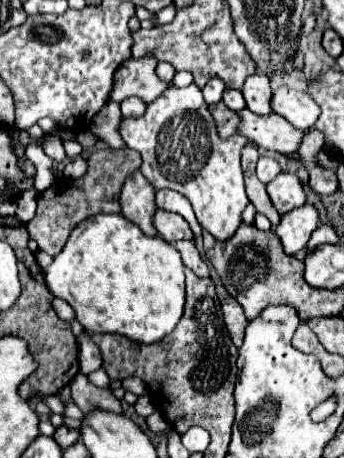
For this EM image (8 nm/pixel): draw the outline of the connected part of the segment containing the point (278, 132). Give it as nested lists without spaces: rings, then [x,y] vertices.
[[[243,108],[237,112],[237,116],[239,116],[237,134],[253,140],[257,146],[265,150],[291,154],[299,148],[301,138],[305,136],[305,132],[295,130],[283,116],[275,112],[267,116],[259,116]]]

